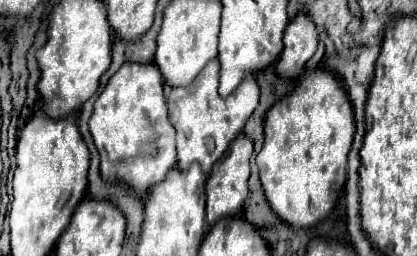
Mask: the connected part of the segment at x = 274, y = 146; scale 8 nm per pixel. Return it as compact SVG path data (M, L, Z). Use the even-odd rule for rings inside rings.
M324 69L306 71L298 87L284 101L278 101L268 111L264 123L264 135L266 135L264 147L256 157L256 163L272 211L292 227L308 229L318 225L332 213L334 205L338 203L340 191L344 189L346 183L346 161L354 139L354 111L346 91L328 71Z

